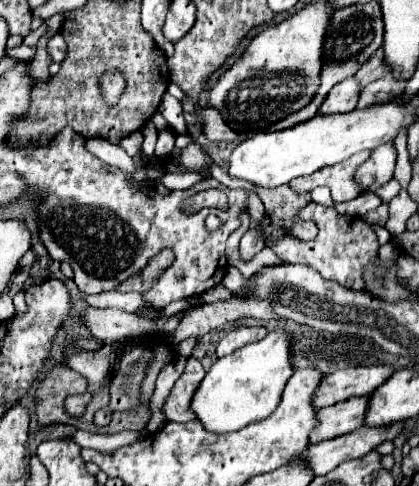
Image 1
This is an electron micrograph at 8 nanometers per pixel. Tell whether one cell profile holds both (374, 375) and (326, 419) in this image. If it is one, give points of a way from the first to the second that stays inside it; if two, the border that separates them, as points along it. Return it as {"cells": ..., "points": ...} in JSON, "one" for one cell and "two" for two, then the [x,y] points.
{"cells":"two","points":[[318,411],[322,410],[323,408],[326,408],[327,406],[332,406],[338,404],[339,402],[350,400],[354,397],[368,397]]}

